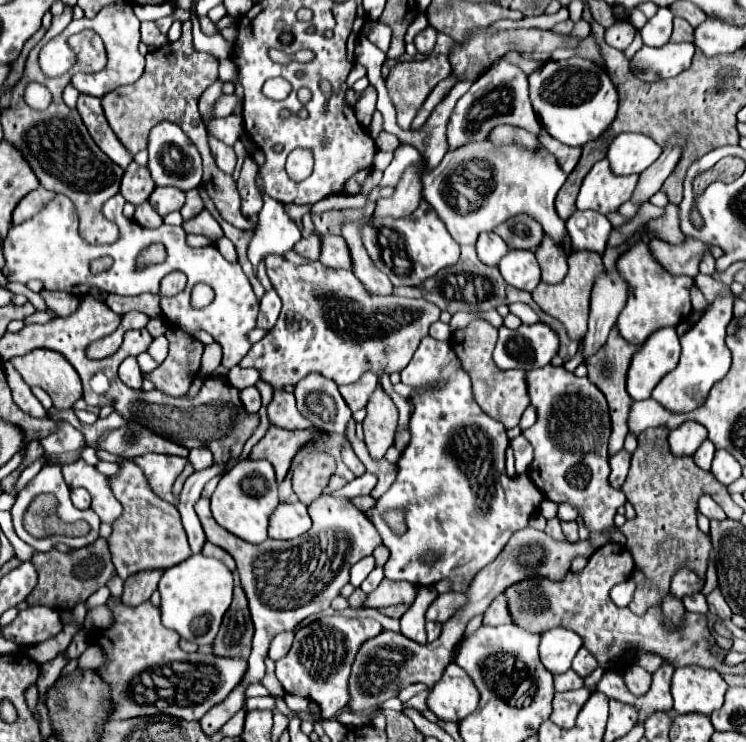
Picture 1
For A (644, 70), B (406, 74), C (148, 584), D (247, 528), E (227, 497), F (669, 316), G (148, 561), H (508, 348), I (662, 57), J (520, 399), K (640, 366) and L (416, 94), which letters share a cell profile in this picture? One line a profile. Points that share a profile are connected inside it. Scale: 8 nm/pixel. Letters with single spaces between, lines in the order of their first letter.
A I
B L
C
D E
F
G
H
J
K

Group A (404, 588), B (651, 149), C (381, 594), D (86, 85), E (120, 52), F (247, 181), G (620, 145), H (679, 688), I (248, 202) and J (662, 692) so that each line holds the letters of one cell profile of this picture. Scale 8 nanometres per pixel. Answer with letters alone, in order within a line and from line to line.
A C
B G
D E
F I
H
J

